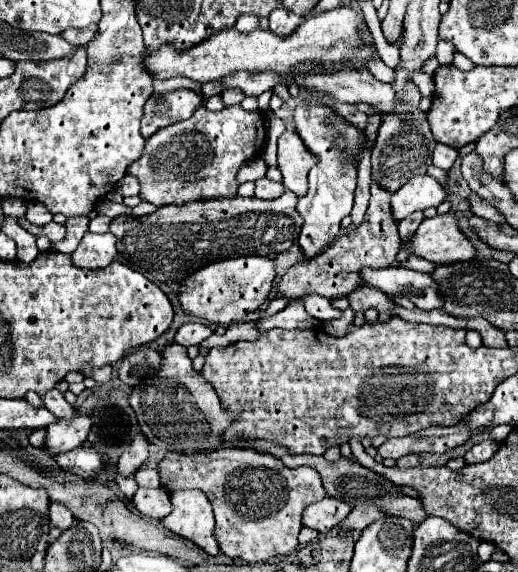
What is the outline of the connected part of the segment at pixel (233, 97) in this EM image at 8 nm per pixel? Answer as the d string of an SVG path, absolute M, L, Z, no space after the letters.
M226 89L222 91L222 101L226 107L232 107L232 105L238 105L246 95L240 91L240 89Z

